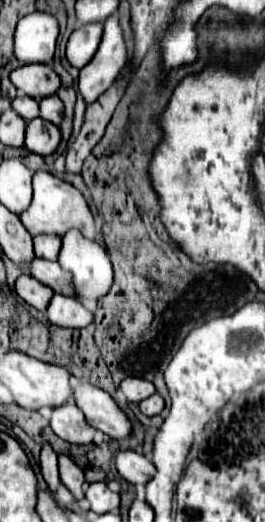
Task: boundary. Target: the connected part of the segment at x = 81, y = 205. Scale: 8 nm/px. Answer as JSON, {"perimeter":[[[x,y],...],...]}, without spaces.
{"perimeter":[[[36,171],[34,179],[34,197],[28,209],[24,209],[18,217],[22,221],[22,225],[26,227],[26,231],[34,237],[38,233],[52,233],[52,235],[64,235],[68,229],[76,227],[80,229],[84,235],[88,235],[88,239],[94,239],[94,217],[86,205],[86,199],[82,197],[82,193],[78,189],[74,189],[70,183],[54,177],[52,173],[46,171]]]}

